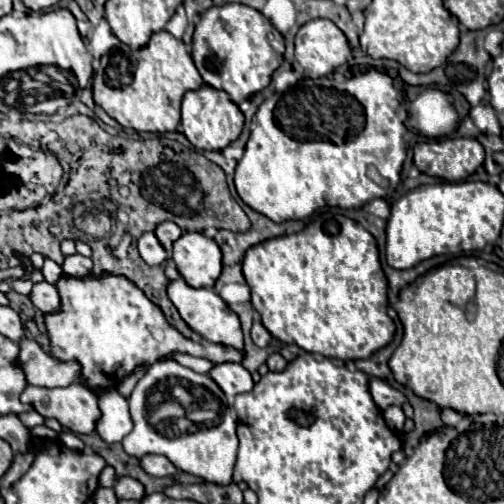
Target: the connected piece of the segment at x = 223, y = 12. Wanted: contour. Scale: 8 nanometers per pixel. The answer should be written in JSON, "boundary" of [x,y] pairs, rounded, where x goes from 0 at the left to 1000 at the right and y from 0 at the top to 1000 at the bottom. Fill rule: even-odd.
{"boundary":[[[448,6],[417,14],[401,30],[381,77],[381,117],[405,165],[448,181],[476,208],[484,196],[532,173],[540,145],[563,117],[563,77],[516,22],[480,6]]]}

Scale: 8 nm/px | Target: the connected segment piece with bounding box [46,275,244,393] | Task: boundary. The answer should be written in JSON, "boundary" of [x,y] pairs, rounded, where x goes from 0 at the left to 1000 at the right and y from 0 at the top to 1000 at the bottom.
{"boundary":[[[230,546],[202,550],[123,550],[111,565],[119,581],[119,621],[91,625],[91,649],[103,677],[103,700],[123,712],[151,712],[163,724],[159,756],[187,780],[230,768],[270,724],[302,724],[341,696],[417,712],[421,720],[480,720],[484,700],[429,681],[381,681],[365,673],[341,645],[329,641],[325,621],[254,554]]]}

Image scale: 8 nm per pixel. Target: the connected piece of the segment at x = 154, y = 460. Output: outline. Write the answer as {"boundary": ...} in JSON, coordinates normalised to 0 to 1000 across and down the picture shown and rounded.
{"boundary":[[[286,903],[278,911],[278,923],[286,927],[286,935],[294,935],[306,946],[345,946],[349,942],[349,927],[325,903]]]}

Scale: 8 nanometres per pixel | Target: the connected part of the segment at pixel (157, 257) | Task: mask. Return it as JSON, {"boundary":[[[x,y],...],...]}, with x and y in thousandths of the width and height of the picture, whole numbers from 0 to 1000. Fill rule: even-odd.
{"boundary":[[[286,462],[274,474],[274,498],[294,526],[317,526],[329,518],[329,498],[306,462]]]}

